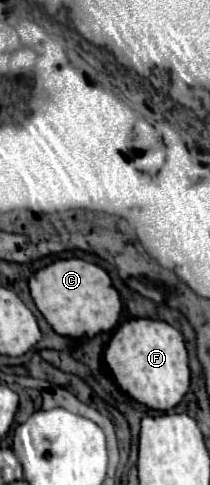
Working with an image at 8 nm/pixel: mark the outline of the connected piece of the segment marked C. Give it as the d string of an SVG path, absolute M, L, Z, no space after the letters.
M59 259L29 279L31 297L55 333L73 339L91 339L119 325L123 303L105 269L83 259Z

